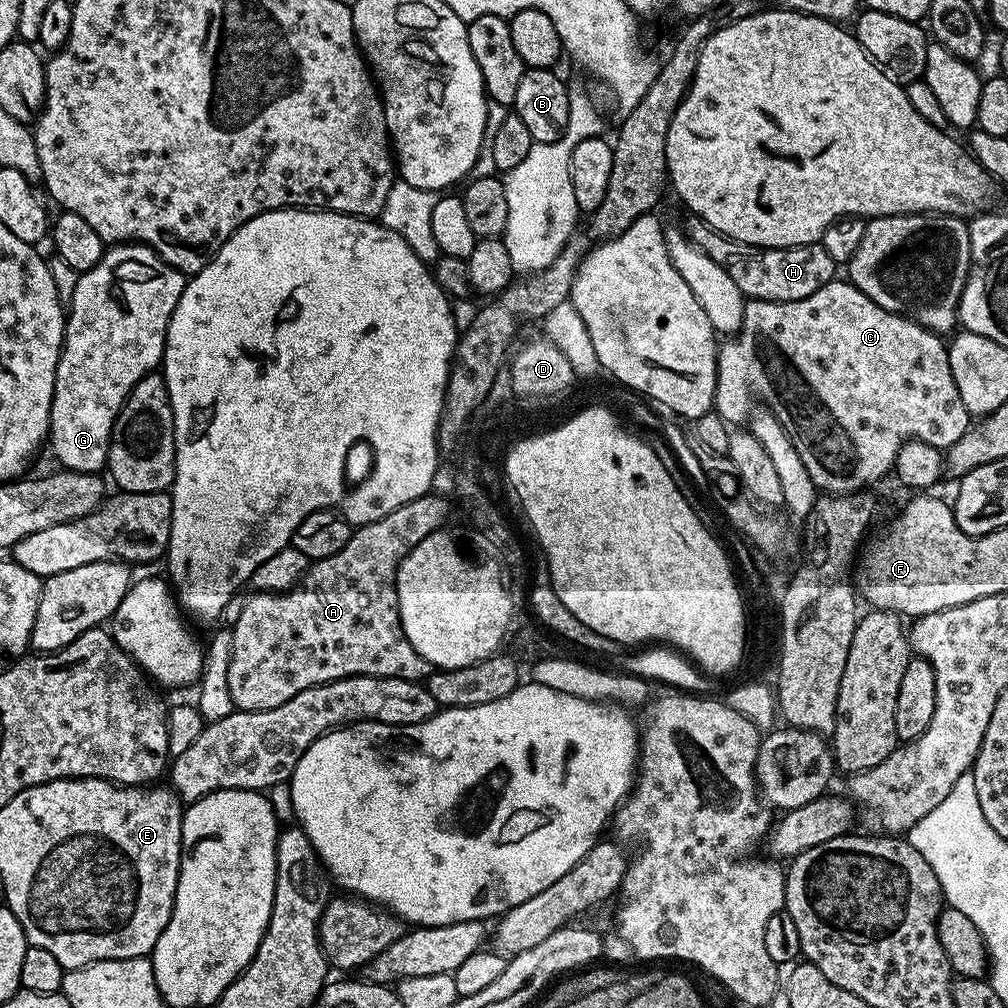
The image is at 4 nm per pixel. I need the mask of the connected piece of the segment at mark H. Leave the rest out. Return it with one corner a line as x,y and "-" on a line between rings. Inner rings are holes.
689,215
688,221
682,224
682,231
691,240
695,248
700,248
707,256
714,258
718,266
722,266
734,278
738,290
748,300
765,300
766,302
798,302
798,298
810,298
822,286
826,286
831,280
837,279
838,265
830,254
826,254
823,243
799,244
793,248
756,248
753,244
739,244
728,236
721,236
698,216

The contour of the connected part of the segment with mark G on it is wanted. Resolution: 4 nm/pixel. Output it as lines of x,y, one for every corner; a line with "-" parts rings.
118,244
109,247
104,257
88,272
81,272
75,277
76,285
72,288
72,308
67,309
66,323
64,326
64,348
60,352
60,361
56,367
56,381
54,382
54,398
52,399
52,413
48,423
50,433
50,448
61,460
63,467
69,472
95,472
97,474
105,471
108,463
108,447
112,441
112,427
116,425
116,415
128,401
128,395
134,390
134,386
143,376
155,373
161,367
164,358
164,343
166,342
166,330
170,326
170,318
178,306
178,298
182,294
186,283
185,273
179,272
174,266
170,266
156,253
153,248
144,244

